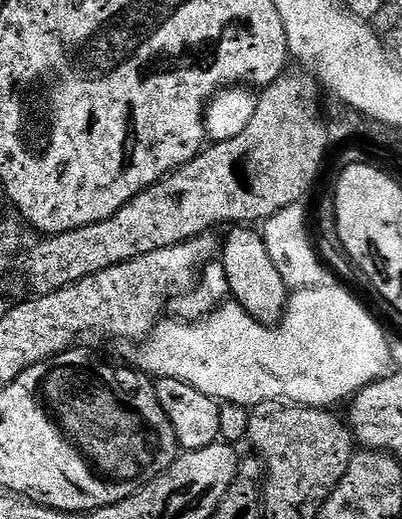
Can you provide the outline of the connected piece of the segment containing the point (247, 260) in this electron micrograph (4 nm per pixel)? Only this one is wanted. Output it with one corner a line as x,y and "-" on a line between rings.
232,227
227,230
228,238
222,241
222,264
226,279
230,279
231,300
242,306
258,323
275,327
284,318
290,290
272,261
263,236
252,229
255,228

